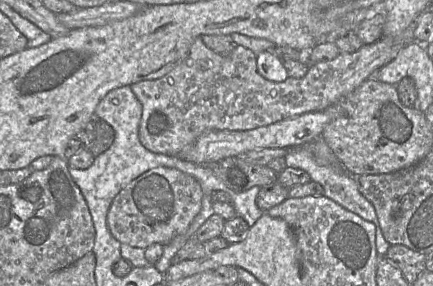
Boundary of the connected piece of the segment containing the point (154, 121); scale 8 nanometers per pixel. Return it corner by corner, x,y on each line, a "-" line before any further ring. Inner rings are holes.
413,22
397,36
382,36
374,43
362,45
355,52
340,52
331,60
311,63
304,77
288,76
282,82
267,80
259,74
256,54
250,49
237,45
228,55
220,55
206,47
202,39
197,37
192,42
187,57
168,73
157,79
142,80
130,85
142,105
138,132
140,143
153,153
177,157
185,147
208,131
251,130
303,113
325,110
370,78
375,70
392,61
402,48
414,40
415,27
416,22

